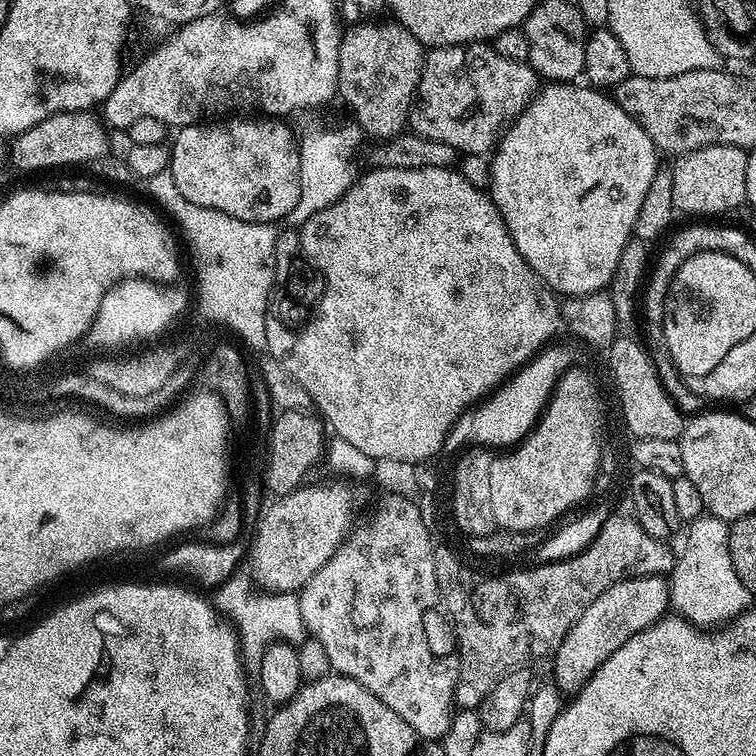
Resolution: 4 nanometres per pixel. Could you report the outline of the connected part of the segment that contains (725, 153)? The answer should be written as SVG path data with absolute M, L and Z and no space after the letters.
M715 144L699 148L693 152L683 153L676 165L670 168L672 174L672 203L675 211L689 212L692 218L716 218L719 212L728 212L731 208L736 208L739 204L745 203L746 194L746 162L748 152L742 148L726 146L725 144Z

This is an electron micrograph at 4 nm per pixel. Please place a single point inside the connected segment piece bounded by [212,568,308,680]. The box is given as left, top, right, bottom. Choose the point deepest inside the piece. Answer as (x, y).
(259, 616)

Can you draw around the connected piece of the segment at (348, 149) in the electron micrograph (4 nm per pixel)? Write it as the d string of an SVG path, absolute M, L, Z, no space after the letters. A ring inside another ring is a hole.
M320 128L317 132L308 132L298 140L300 149L300 193L290 220L293 225L303 226L318 210L326 210L346 190L350 190L356 181L358 169L352 161L352 144L340 132L332 128Z

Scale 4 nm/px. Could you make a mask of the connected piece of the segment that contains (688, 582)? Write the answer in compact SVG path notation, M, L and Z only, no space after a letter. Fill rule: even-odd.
M703 514L691 521L684 536L684 549L678 552L670 573L670 604L675 615L700 630L711 629L708 628L711 624L727 625L750 608L748 591L730 558L729 527L729 521L719 520L711 514Z

